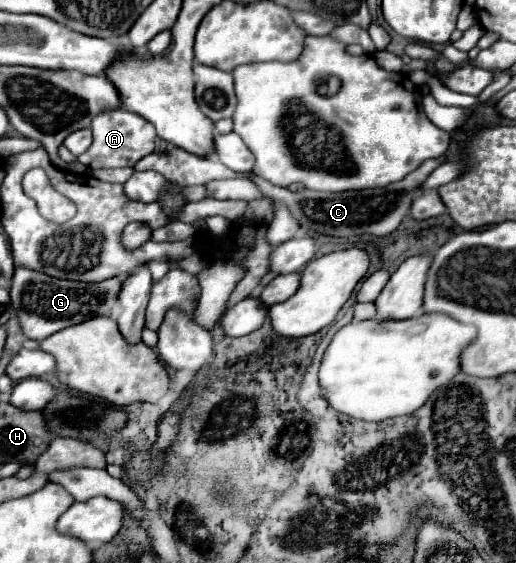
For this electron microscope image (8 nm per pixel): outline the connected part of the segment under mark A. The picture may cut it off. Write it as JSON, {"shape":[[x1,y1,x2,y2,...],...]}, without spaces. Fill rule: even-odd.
{"shape":[[109,110,93,118,93,144,77,160,87,168,117,168,117,166,135,166,137,160,155,150,155,128,145,118,131,114,127,110]]}

